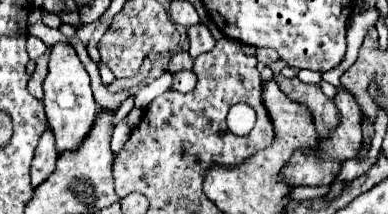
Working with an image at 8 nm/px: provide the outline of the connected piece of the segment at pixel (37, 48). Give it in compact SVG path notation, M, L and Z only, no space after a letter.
M28 36L28 54L30 54L30 60L38 60L40 56L44 56L48 50L48 46L36 38L36 36Z

